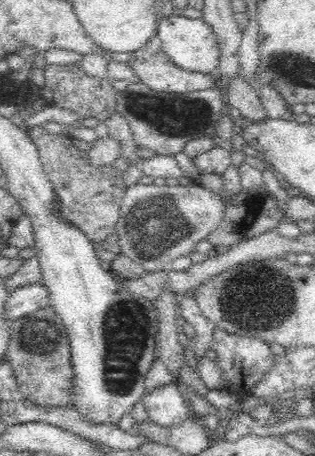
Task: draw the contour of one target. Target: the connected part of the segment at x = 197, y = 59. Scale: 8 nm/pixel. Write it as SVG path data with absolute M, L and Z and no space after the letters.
M178 13L172 14L160 20L156 36L166 56L182 70L204 74L215 73L219 64L219 45L211 26L203 19L190 19Z

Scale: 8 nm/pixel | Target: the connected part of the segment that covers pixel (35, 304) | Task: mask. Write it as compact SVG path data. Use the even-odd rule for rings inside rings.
M41 282L14 290L4 302L6 321L18 320L50 305L50 297L48 295L47 289Z

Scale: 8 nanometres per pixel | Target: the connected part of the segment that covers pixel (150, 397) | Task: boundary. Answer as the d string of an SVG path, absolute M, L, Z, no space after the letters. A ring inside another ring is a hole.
M178 381L145 391L140 401L145 406L148 418L163 427L175 427L193 416Z

